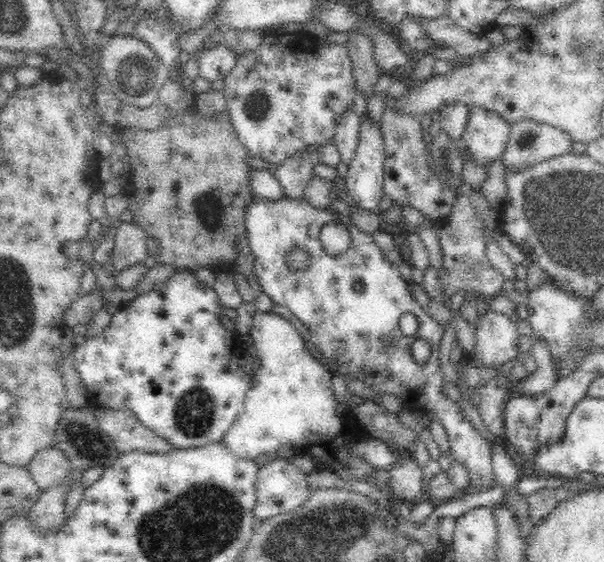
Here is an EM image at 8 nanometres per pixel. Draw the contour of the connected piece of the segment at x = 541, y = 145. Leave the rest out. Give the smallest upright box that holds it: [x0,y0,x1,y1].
[502,119,574,171]

